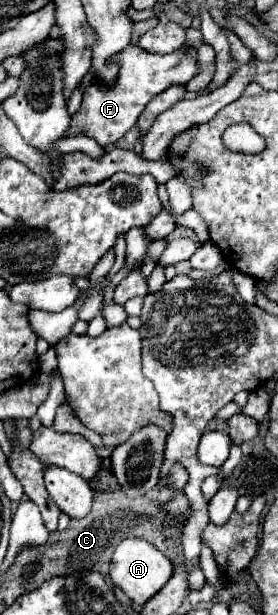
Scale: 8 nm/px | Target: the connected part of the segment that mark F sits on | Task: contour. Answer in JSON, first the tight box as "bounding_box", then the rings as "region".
{"bounding_box":[65,44,197,146],"region":[[[129,44],[121,56],[117,56],[117,66],[121,72],[117,74],[117,84],[113,88],[101,88],[97,80],[93,80],[85,92],[79,110],[75,112],[69,132],[65,136],[91,136],[97,140],[99,146],[115,144],[119,138],[125,136],[127,130],[131,130],[139,118],[139,114],[145,110],[145,106],[165,88],[171,84],[187,84],[195,72],[197,72],[197,52],[195,48],[179,48],[171,54],[149,54],[143,52],[139,46]]]}

